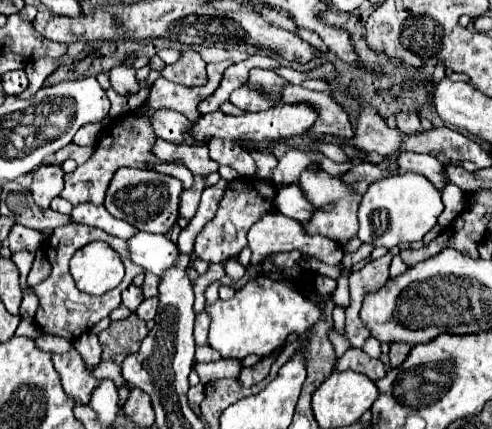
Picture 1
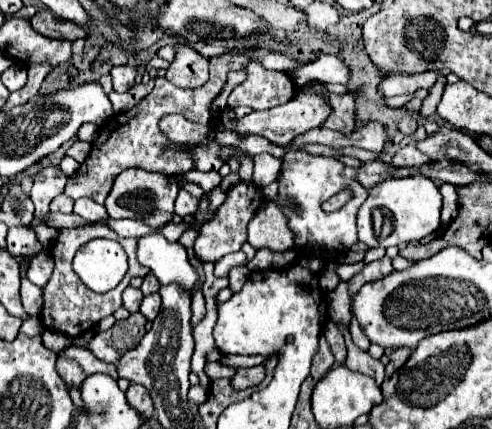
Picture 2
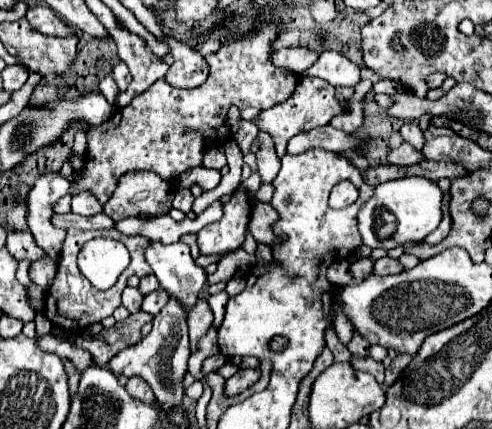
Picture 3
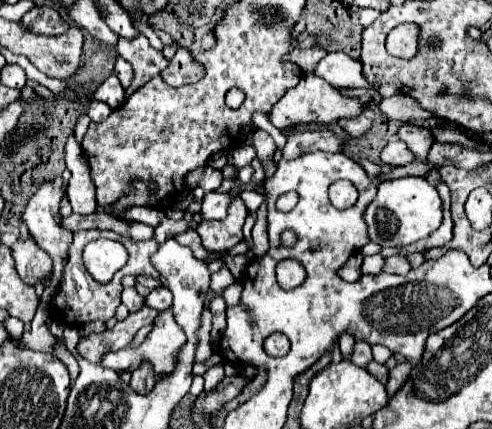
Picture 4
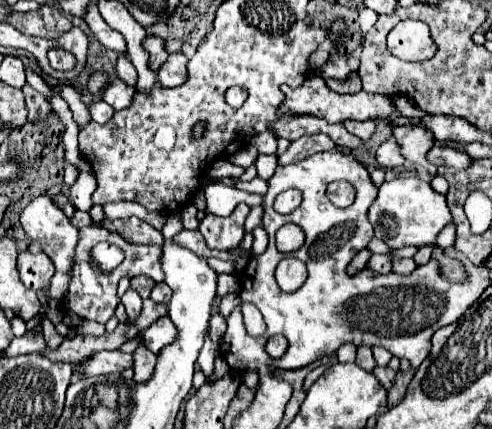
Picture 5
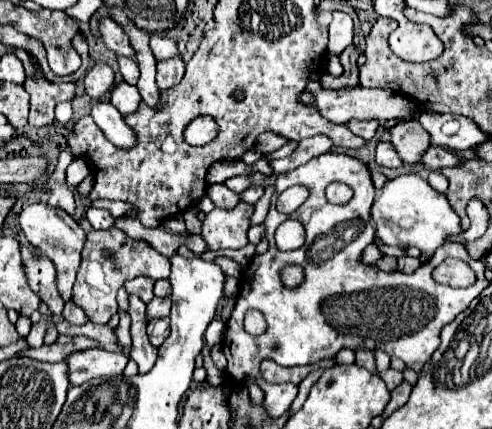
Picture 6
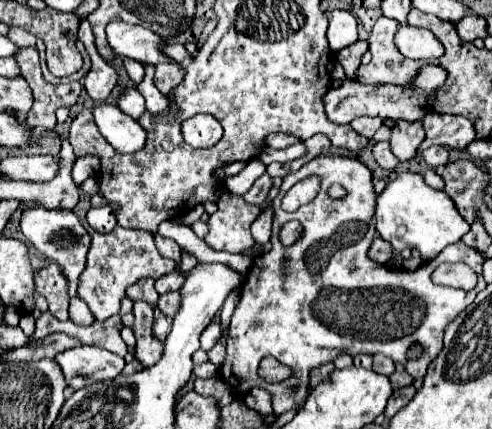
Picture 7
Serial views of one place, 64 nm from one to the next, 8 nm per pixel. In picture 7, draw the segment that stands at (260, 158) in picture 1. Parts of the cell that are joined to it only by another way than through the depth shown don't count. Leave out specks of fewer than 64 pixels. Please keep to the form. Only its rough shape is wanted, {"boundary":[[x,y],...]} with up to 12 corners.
{"boundary":[[272,134],[266,138],[270,148],[286,148],[296,144],[294,136]]}

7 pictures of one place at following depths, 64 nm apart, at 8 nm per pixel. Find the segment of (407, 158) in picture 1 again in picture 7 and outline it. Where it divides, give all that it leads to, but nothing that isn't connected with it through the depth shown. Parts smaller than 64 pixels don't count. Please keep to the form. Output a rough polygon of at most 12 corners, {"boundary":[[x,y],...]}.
{"boundary":[[376,142],[376,162],[386,170],[398,166],[398,158],[392,154],[388,142]]}

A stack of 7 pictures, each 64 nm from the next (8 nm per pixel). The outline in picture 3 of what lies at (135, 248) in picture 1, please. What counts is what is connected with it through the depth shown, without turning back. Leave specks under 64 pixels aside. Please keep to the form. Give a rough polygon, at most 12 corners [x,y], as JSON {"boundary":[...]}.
{"boundary":[[150,242],[144,258],[190,312],[206,272],[182,242]]}

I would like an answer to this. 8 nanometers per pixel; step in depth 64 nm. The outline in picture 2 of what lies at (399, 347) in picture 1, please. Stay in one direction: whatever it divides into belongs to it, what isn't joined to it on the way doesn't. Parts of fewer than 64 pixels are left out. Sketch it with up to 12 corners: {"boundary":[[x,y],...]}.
{"boundary":[[394,348],[386,376],[392,376],[410,356],[410,348]]}

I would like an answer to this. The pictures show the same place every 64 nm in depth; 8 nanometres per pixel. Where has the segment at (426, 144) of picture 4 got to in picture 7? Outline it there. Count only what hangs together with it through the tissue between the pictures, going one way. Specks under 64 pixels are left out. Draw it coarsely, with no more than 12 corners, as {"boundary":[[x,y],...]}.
{"boundary":[[398,120],[390,138],[400,162],[418,154],[426,134],[418,122]]}

